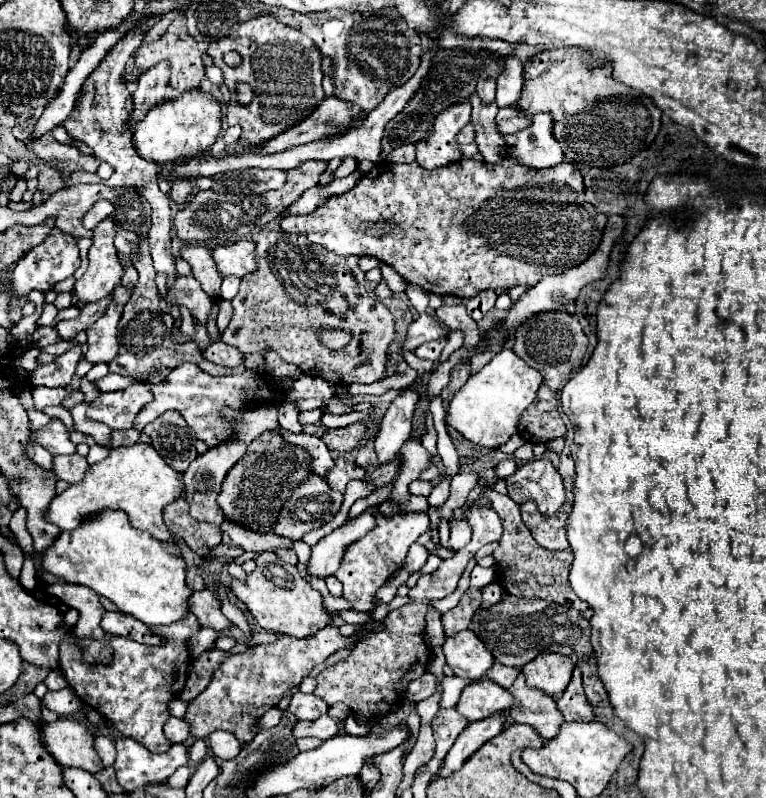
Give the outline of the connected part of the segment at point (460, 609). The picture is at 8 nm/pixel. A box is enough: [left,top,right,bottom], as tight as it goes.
[442,588,482,636]

